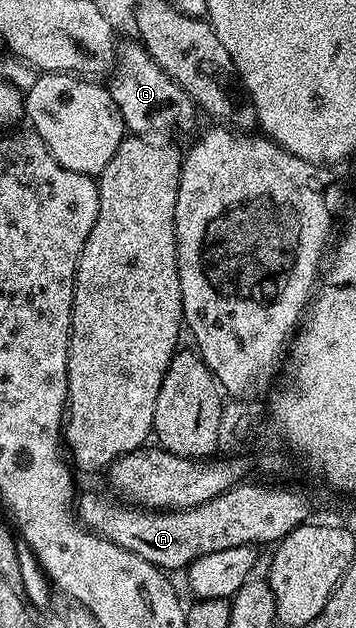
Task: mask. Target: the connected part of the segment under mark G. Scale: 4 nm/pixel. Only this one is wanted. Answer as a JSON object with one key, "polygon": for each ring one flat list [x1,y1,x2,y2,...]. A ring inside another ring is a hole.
{"polygon":[[132,40,118,47,115,51,115,68,109,78,109,89,117,108,123,117,124,127,135,136,152,136,151,134,171,134,174,130,180,130,187,134,195,126,195,114,197,107,191,101,189,95,166,74,158,64,149,56,149,52,143,47,142,42]]}

